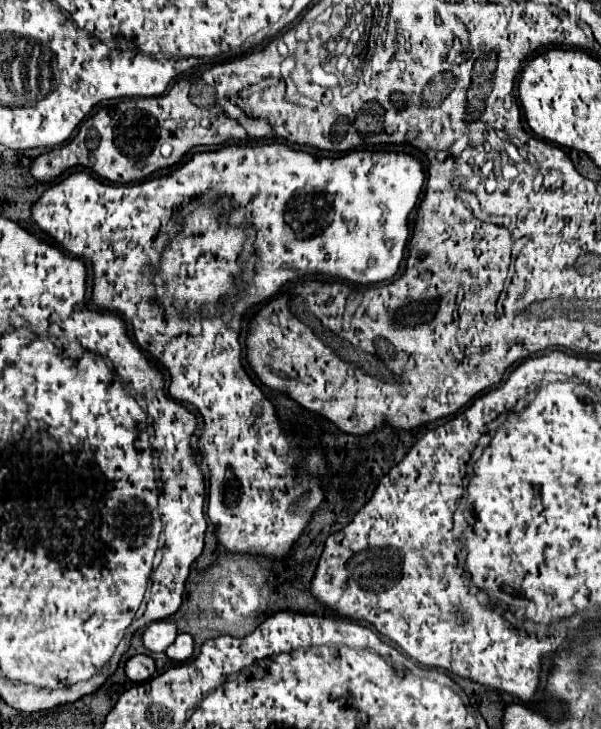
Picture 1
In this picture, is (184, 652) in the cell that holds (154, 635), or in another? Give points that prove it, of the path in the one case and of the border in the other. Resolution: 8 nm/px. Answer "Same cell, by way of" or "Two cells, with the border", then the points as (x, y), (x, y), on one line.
Two cells, with the border (165, 652), (165, 650), (167, 650), (167, 648), (171, 646), (173, 642), (175, 642), (177, 636), (180, 633)

